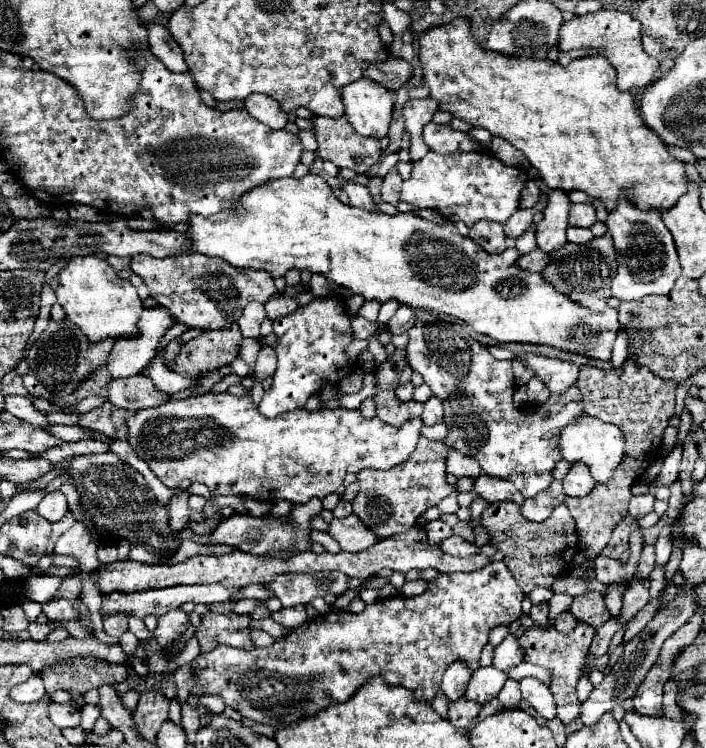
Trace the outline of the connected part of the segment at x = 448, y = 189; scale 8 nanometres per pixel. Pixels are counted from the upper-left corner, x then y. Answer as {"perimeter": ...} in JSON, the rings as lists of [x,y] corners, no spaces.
{"perimeter":[[[489,152],[435,154],[413,162],[413,174],[401,186],[401,202],[441,212],[451,222],[465,222],[469,228],[479,220],[505,224],[519,208],[519,194],[525,188],[527,172],[503,164]]]}

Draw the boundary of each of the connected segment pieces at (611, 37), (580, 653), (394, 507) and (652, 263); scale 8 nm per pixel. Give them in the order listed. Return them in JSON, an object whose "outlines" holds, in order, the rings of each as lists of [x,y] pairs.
{"outlines":[[[[599,10],[599,12],[593,12],[593,14],[577,16],[569,22],[563,22],[561,32],[559,32],[559,52],[561,52],[559,58],[561,58],[561,64],[563,64],[563,52],[571,52],[571,50],[579,52],[579,54],[575,54],[577,58],[591,56],[591,54],[605,56],[613,64],[613,68],[617,70],[617,88],[619,90],[645,88],[655,80],[655,72],[659,70],[659,62],[655,58],[651,58],[649,54],[645,54],[645,50],[641,46],[641,24],[635,18],[631,18],[631,14],[617,12],[617,10]]],[[[577,624],[575,632],[571,636],[563,636],[559,634],[555,628],[547,630],[547,632],[525,632],[523,638],[519,638],[519,646],[523,650],[523,660],[525,662],[533,662],[537,666],[543,666],[551,672],[551,692],[555,696],[555,702],[557,702],[557,716],[561,722],[565,724],[571,724],[577,716],[579,716],[579,698],[577,698],[577,692],[575,692],[575,682],[579,678],[579,668],[583,666],[583,660],[589,652],[589,634],[595,634],[595,630],[591,626],[585,626],[585,624]]],[[[419,438],[415,452],[407,462],[381,472],[381,470],[361,470],[357,474],[359,494],[353,500],[353,512],[379,536],[395,536],[407,532],[415,520],[431,506],[439,504],[445,496],[451,494],[451,486],[445,476],[445,460],[449,448],[441,440]]],[[[623,198],[619,206],[609,214],[607,230],[615,240],[617,262],[619,262],[615,282],[611,284],[615,298],[641,300],[651,294],[665,296],[673,290],[675,280],[681,276],[681,264],[677,258],[673,236],[663,224],[659,212],[655,214],[655,210],[647,212],[639,210],[637,206],[631,206],[631,202],[625,202]]]]}

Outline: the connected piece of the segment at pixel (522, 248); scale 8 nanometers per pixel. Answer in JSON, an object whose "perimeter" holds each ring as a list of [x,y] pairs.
{"perimeter":[[[531,224],[531,226],[517,238],[517,248],[519,248],[519,252],[523,252],[523,254],[527,254],[527,252],[531,252],[531,250],[537,248],[537,244],[535,244],[535,224]]]}

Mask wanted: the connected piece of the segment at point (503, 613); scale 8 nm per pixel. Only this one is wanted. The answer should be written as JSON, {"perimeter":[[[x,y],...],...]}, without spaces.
{"perimeter":[[[493,562],[475,572],[449,572],[439,574],[429,582],[427,590],[419,596],[407,598],[403,594],[381,598],[375,604],[367,606],[361,614],[353,612],[333,612],[327,616],[319,616],[303,626],[291,628],[285,636],[277,638],[269,648],[255,648],[251,652],[217,646],[209,654],[201,654],[195,658],[195,686],[191,688],[193,696],[215,694],[221,696],[225,706],[241,712],[245,718],[269,726],[291,726],[299,718],[313,718],[319,710],[325,710],[329,702],[347,702],[359,690],[359,686],[367,684],[375,674],[381,674],[387,684],[403,686],[413,692],[413,698],[431,702],[439,692],[439,682],[451,662],[465,662],[471,670],[479,668],[481,650],[487,644],[487,636],[495,626],[509,626],[521,618],[521,602],[523,594],[509,574],[505,562]]]}

